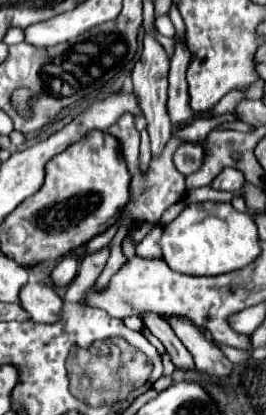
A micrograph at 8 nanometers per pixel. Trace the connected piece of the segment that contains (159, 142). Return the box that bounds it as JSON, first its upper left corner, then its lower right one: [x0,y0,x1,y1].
[131,37,171,155]

